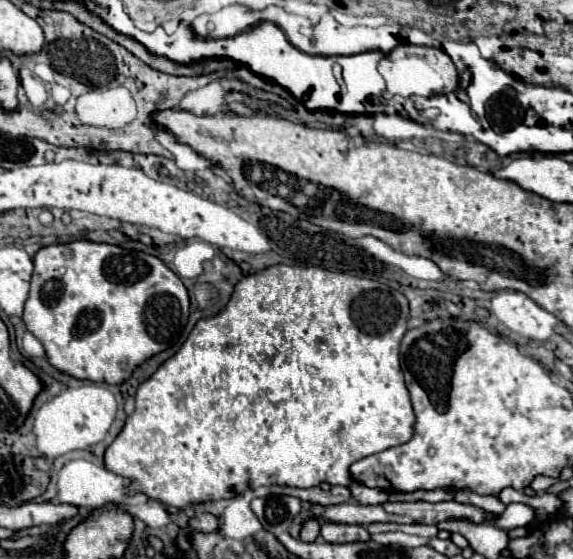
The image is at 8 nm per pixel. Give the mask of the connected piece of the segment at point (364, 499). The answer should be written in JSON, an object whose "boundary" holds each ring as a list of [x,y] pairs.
{"boundary":[[[350,483],[348,485],[352,499],[360,505],[382,505],[388,501],[388,493],[382,489],[370,489],[370,487],[362,487],[360,483]]]}

